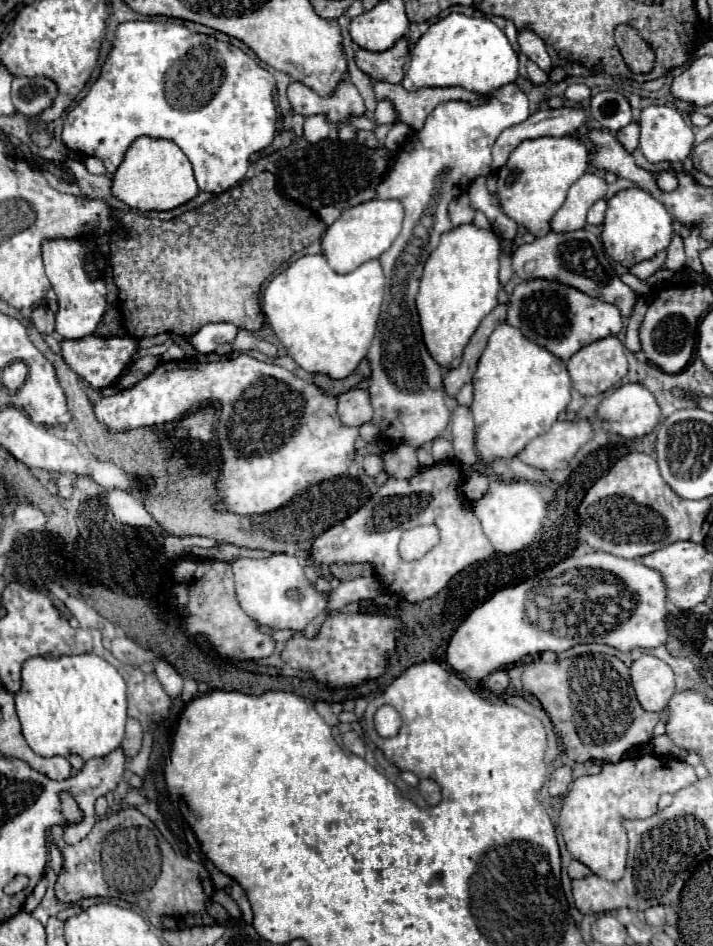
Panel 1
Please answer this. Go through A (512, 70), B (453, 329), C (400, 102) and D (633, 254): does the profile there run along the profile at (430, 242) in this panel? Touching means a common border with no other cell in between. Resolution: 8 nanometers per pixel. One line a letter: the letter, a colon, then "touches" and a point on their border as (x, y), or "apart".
A: touches (498, 86)
B: touches (416, 306)
C: touches (445, 101)
D: apart

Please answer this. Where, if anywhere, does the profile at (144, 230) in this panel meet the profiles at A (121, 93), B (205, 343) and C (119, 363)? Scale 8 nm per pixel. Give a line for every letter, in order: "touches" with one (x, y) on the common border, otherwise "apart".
A: touches (230, 188)
B: touches (216, 322)
C: touches (131, 336)

